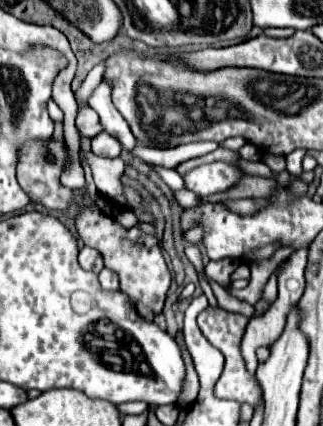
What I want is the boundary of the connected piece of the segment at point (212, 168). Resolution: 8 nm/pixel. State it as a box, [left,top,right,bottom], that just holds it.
[183,163,241,195]

